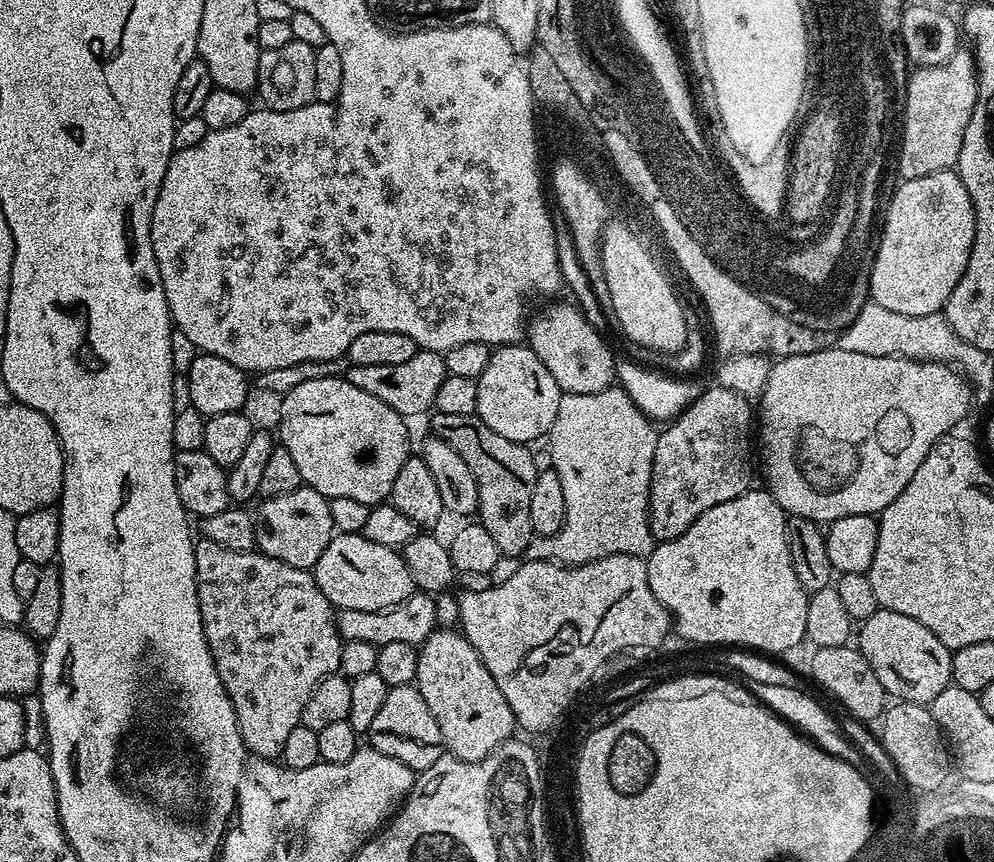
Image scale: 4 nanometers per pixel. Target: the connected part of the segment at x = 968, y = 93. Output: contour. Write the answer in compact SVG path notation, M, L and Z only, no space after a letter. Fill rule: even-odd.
M958 50L938 66L916 68L907 77L902 99L902 139L898 144L898 176L901 181L955 169L962 150L962 138L966 134L966 122L970 122L970 114L978 98L976 57L971 51L964 51Z

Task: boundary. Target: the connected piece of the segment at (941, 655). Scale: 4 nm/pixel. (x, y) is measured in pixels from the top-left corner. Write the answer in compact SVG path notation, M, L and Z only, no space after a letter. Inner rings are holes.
M877 608L870 618L866 618L858 628L858 647L860 653L870 662L870 670L878 677L878 682L882 682L885 693L889 697L906 704L922 704L930 706L942 690L946 690L952 684L952 654L953 649L947 648L945 644L922 622L914 622L914 618L906 618L906 614L894 614L894 610Z

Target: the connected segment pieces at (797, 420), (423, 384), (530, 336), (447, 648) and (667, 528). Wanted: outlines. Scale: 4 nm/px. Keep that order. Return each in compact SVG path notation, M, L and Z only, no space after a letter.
M823 348L814 354L798 354L797 356L781 356L772 364L770 374L766 378L766 386L764 393L758 397L758 448L764 451L764 480L767 491L782 507L785 513L793 516L801 516L807 520L815 520L817 522L831 522L842 518L843 516L853 516L854 514L862 514L863 516L871 516L884 511L886 506L890 506L890 502L894 502L894 498L898 498L898 494L902 494L902 490L906 490L906 482L910 482L910 478L914 478L914 470L918 470L918 466L922 466L922 462L926 458L926 454L930 454L930 450L934 447L937 440L949 435L953 431L952 428L964 415L968 412L968 407L974 404L974 392L970 387L967 379L957 369L947 365L939 364L937 360L911 360L905 356L871 356L870 354L854 354L850 350L842 350L837 348Z
M418 350L414 358L409 358L406 362L394 366L353 364L347 370L349 372L346 372L346 379L354 386L358 386L358 390L366 390L366 394L378 398L378 402L386 402L390 410L394 410L405 418L420 416L424 411L427 413L435 405L438 386L442 386L444 377L448 375L441 353L423 350Z
M552 304L526 324L526 344L542 358L542 366L550 370L564 394L594 394L613 387L616 380L617 357L612 357L601 329L590 326L583 311L572 304Z
M437 627L436 631L425 638L418 648L418 670L414 683L422 694L422 702L430 706L430 714L434 714L438 730L442 730L445 749L459 760L478 762L491 754L499 744L513 739L515 732L512 731L517 731L518 728L514 714L507 705L502 690L498 690L498 682L490 678L490 670L486 670L478 650L470 646L463 631Z
M708 386L682 415L659 429L648 499L648 525L653 541L678 538L678 534L682 534L699 516L710 510L710 506L718 506L718 502L730 502L730 498L738 498L738 494L753 487L754 408L748 404L751 404L749 397L734 394L734 390Z

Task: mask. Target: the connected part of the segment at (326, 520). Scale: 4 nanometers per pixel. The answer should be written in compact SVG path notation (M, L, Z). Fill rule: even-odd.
M307 486L290 490L290 494L261 499L260 509L254 512L256 548L270 558L278 558L278 562L315 569L322 550L326 550L334 535L328 501L329 497Z

